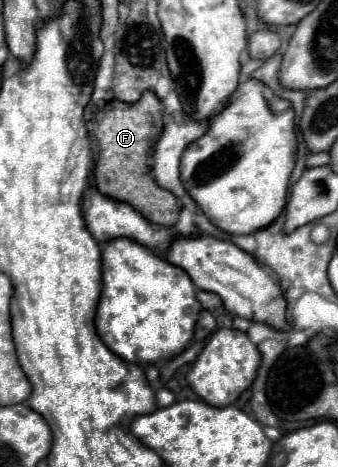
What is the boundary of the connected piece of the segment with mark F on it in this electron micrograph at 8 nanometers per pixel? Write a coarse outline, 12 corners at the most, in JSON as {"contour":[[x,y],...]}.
{"contour":[[153,92],[109,102],[93,132],[95,186],[173,228],[177,198],[147,168]]}

